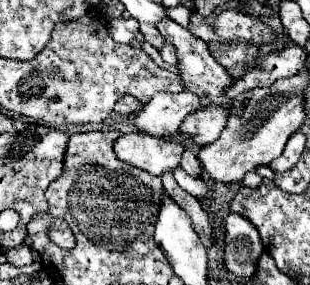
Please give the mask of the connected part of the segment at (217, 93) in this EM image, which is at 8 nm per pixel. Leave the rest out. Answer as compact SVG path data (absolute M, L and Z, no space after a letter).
M164 18L162 22L158 22L156 28L164 36L166 42L176 46L176 54L178 54L178 64L176 66L178 66L184 90L194 92L200 98L200 108L208 108L212 104L214 106L230 106L232 100L226 96L226 88L232 86L230 74L210 56L210 52L206 50L206 44L198 36L190 34L186 28L182 28L180 24L176 24L170 18Z

